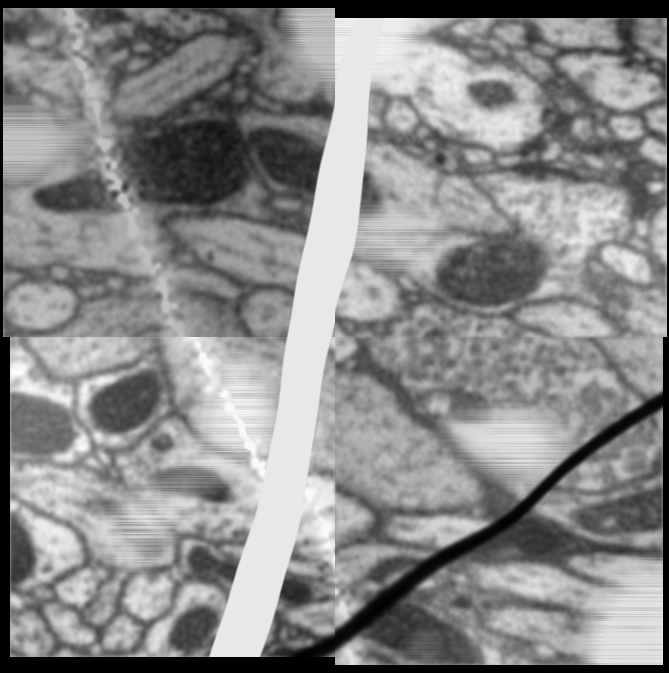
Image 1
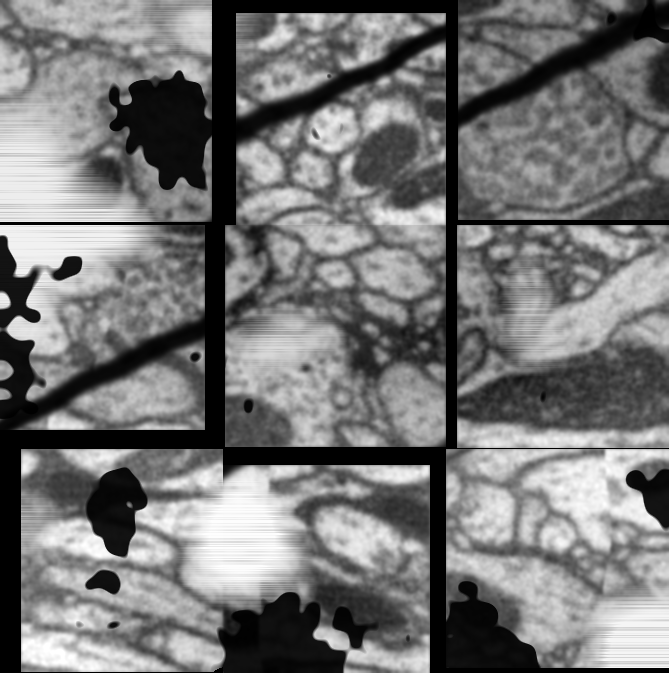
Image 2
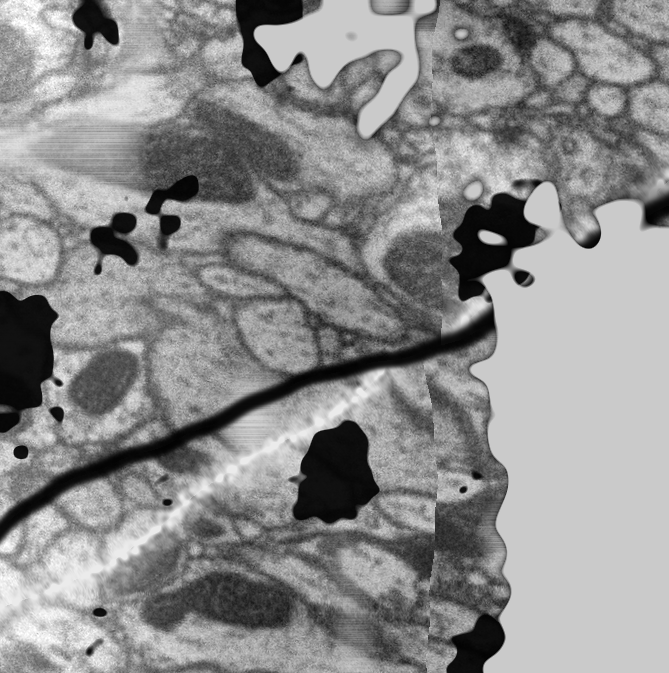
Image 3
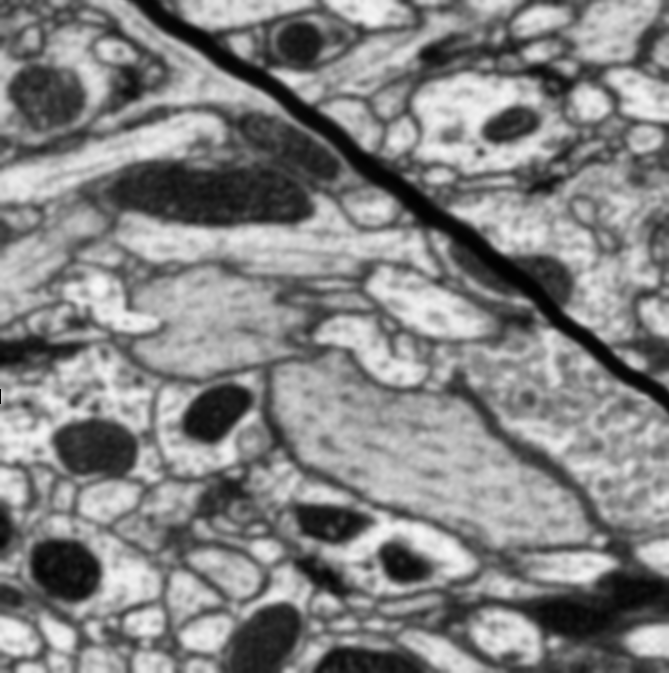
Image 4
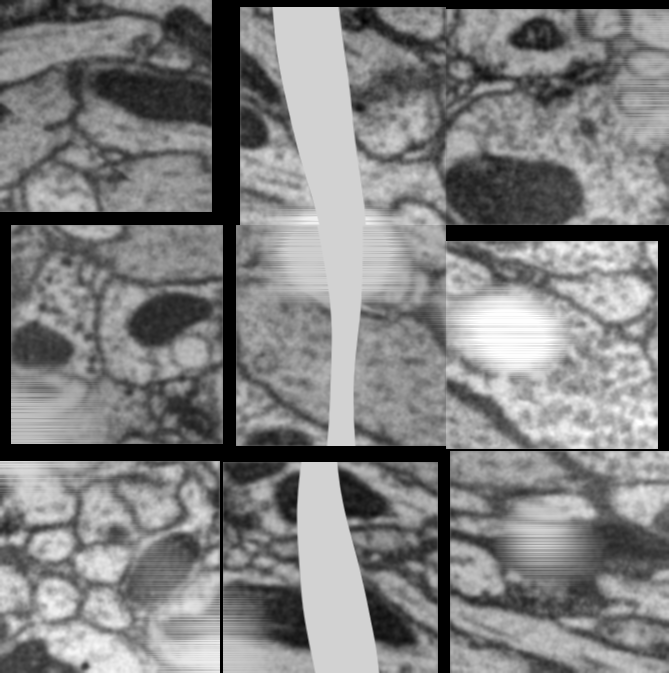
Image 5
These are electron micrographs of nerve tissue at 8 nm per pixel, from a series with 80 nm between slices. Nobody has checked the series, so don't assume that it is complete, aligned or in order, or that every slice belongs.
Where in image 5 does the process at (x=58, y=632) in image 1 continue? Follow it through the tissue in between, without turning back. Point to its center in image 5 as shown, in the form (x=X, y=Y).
(x=56, y=598)

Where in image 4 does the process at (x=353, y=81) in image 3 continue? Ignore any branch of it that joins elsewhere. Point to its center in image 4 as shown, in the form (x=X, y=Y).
(x=389, y=102)

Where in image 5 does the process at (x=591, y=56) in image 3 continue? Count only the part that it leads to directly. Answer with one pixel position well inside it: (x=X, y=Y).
(x=656, y=27)

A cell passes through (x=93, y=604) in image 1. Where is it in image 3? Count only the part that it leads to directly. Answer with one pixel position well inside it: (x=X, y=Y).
(x=42, y=521)

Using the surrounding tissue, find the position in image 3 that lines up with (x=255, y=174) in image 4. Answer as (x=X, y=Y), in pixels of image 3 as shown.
(x=200, y=150)

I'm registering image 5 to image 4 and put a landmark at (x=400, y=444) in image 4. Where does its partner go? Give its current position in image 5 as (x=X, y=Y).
(x=362, y=368)

